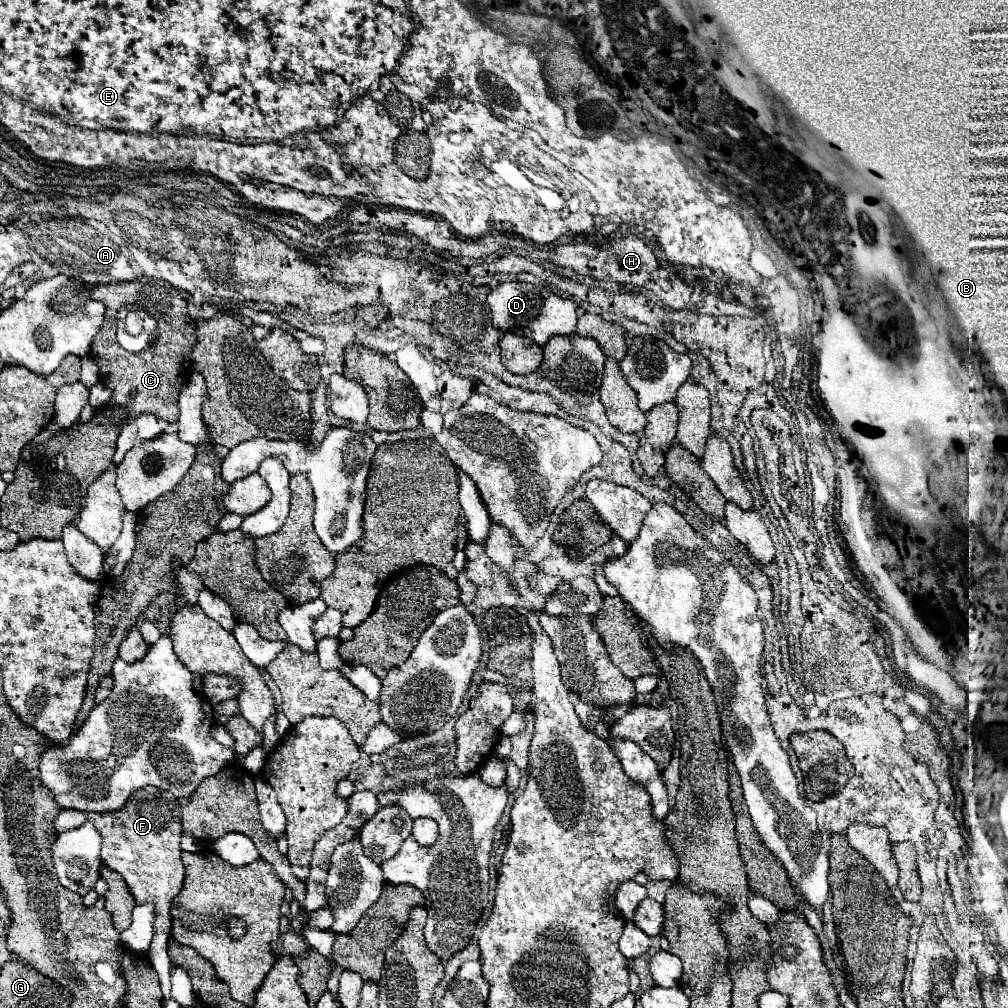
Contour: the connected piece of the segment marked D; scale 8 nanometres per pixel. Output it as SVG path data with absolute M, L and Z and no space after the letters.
M502 282L488 294L488 306L492 312L494 326L502 332L516 332L544 346L554 334L574 334L578 320L578 304L570 298L552 294L544 284L524 282Z

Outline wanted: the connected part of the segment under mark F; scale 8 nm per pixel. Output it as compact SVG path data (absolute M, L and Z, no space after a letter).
M142 788L134 792L124 808L112 816L96 816L94 812L80 810L62 810L56 818L56 832L66 832L78 828L84 822L92 822L102 836L102 864L120 872L126 880L136 904L152 902L156 904L156 920L154 920L154 938L148 950L148 958L152 968L160 976L162 996L170 998L170 958L166 952L170 938L170 902L182 888L184 866L182 866L182 850L180 850L180 832L182 832L182 816L178 800L160 788Z

